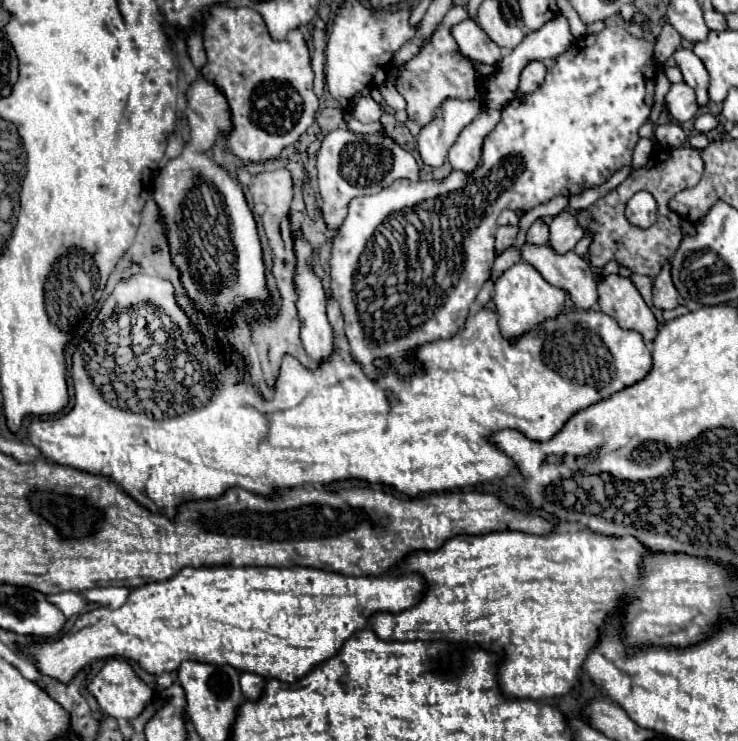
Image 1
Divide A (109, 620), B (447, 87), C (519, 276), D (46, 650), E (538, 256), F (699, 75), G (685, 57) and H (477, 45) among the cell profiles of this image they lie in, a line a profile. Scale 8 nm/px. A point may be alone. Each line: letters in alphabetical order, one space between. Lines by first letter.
A D
B
C
E
F G
H

